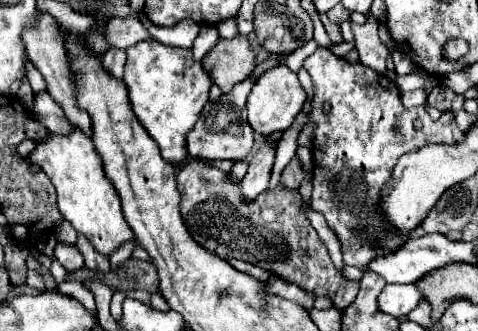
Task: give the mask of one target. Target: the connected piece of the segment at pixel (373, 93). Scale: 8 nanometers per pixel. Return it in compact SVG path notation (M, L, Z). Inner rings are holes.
M318 47L304 61L304 69L310 73L310 77L314 81L314 103L312 103L312 113L308 115L308 119L318 123L318 127L314 129L316 167L314 167L312 209L322 213L324 219L328 221L330 229L334 229L334 233L338 235L340 245L342 245L344 263L358 267L358 269L366 269L372 263L372 259L378 257L380 249L384 249L384 253L392 253L404 245L404 239L408 239L408 235L396 233L396 229L392 229L392 223L384 217L382 207L380 207L380 191L386 185L386 181L392 179L392 169L394 169L396 161L404 153L416 151L430 143L446 143L446 145L454 143L454 137L452 137L454 113L446 111L440 115L440 119L434 121L422 105L414 107L414 109L406 109L400 103L398 87L390 79L386 79L384 75L376 73L374 69L370 69L362 63L350 65L342 57L336 57L332 51L328 51L324 47ZM324 103L330 103L330 107L332 107L330 113L322 111ZM414 119L422 119L424 127L414 129Z

